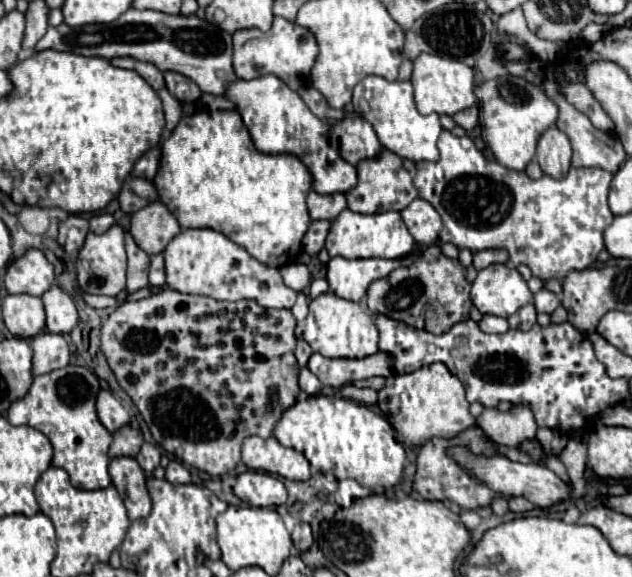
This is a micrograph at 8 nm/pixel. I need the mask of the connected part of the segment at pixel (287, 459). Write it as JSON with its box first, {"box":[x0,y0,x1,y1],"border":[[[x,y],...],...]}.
{"box":[242,437,310,481],"border":[[[246,437],[242,443],[242,463],[254,471],[266,471],[290,481],[308,481],[310,463],[296,449],[284,447],[276,437]]]}

